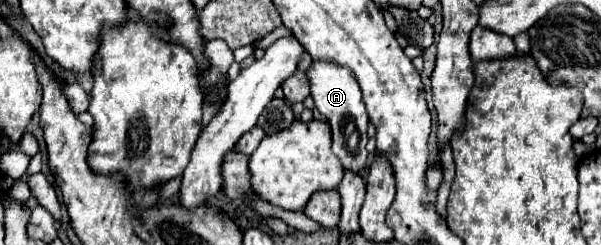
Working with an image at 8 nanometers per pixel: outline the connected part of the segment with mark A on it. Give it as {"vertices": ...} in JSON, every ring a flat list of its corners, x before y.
{"vertices":[[312,61,306,77,310,81,310,95,316,103,316,109,328,119,328,123,332,127,332,139,334,139,332,151,342,161,344,169,360,173,364,169,366,157,368,157,368,151,366,151,368,113,366,113,366,107,362,101,362,91,358,87,354,71,342,67,334,61]]}

